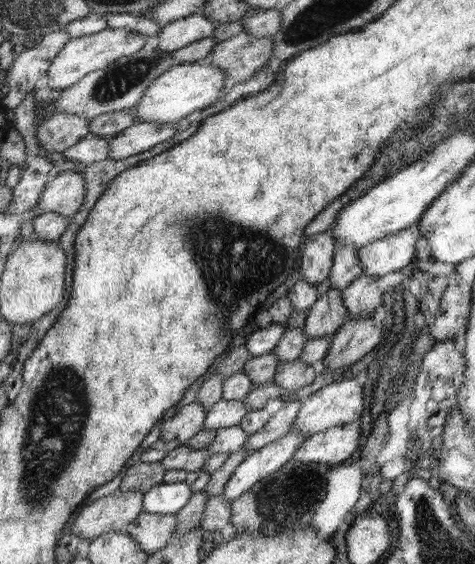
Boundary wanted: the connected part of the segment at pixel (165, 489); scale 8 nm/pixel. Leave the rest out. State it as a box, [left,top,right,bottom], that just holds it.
[144,483,192,515]

